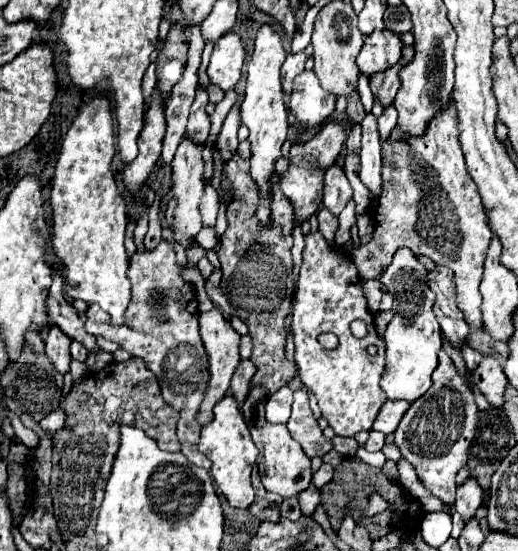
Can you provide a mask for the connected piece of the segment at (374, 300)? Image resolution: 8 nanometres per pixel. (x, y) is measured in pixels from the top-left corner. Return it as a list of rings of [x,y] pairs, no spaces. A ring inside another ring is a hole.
[[[364,280],[364,294],[368,298],[370,312],[376,314],[380,304],[380,280]]]

